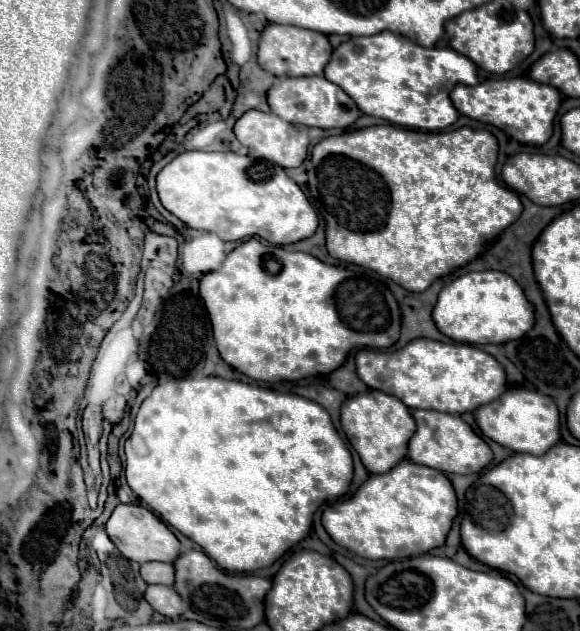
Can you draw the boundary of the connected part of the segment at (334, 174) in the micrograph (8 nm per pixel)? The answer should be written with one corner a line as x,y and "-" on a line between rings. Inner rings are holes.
382,124
320,140
312,150
308,184
312,204
326,220
328,254
374,270
410,292
424,292
434,280
478,258
520,216
518,194
496,180
496,158
494,134
474,128
422,132

